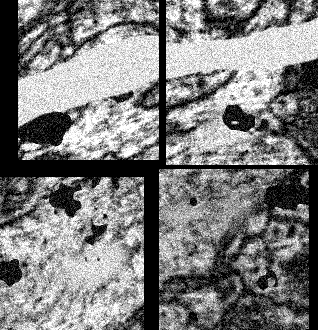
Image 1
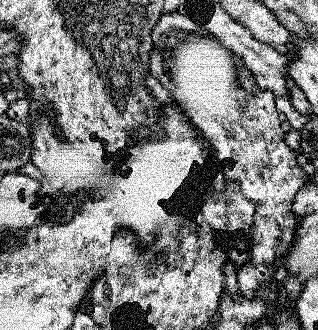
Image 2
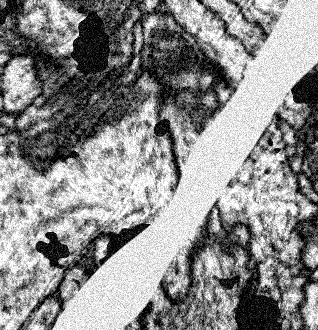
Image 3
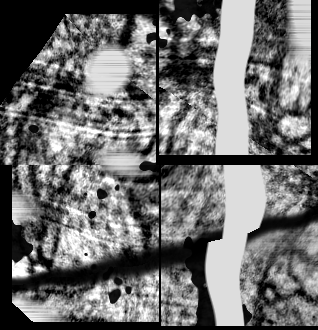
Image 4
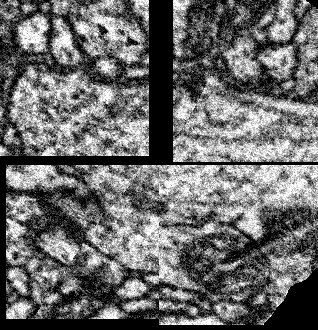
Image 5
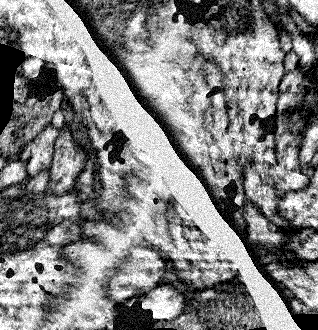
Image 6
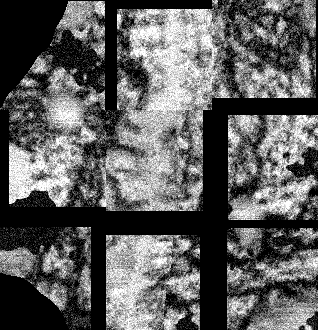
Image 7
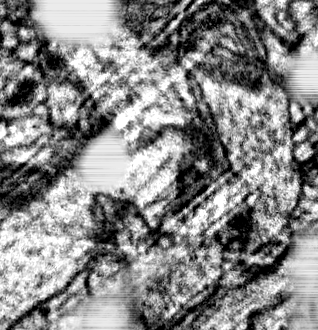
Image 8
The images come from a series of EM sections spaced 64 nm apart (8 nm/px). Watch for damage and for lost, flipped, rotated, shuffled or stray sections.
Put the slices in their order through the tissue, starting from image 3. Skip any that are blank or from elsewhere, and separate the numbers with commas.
3, 2, 8, 7, 6, 5, 1, 4

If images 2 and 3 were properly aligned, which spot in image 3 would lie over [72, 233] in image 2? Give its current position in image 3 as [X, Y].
[55, 186]

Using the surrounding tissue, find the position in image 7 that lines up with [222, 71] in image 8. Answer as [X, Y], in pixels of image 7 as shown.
[254, 48]

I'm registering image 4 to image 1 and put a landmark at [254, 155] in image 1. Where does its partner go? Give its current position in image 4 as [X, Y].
[208, 92]

